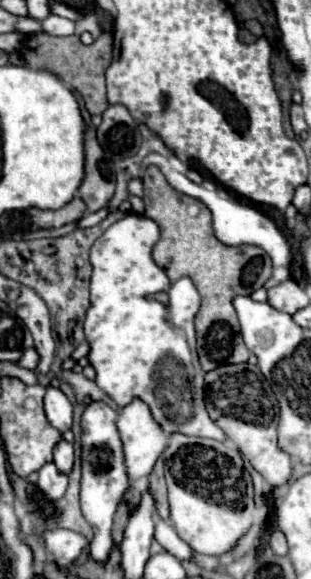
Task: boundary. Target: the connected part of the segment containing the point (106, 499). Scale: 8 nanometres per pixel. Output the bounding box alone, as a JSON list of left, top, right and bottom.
[81,403,129,563]

